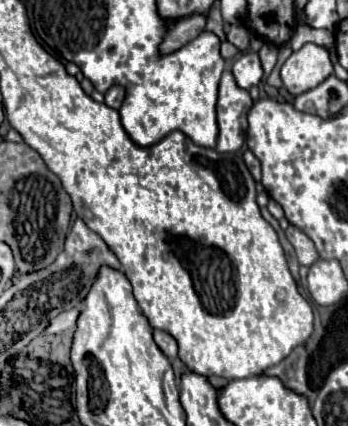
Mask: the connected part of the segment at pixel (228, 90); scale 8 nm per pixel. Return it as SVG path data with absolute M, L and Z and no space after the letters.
M229 70L223 72L219 84L219 100L217 100L217 152L237 152L245 142L247 130L247 112L251 110L253 100L247 90L239 88L233 74Z

